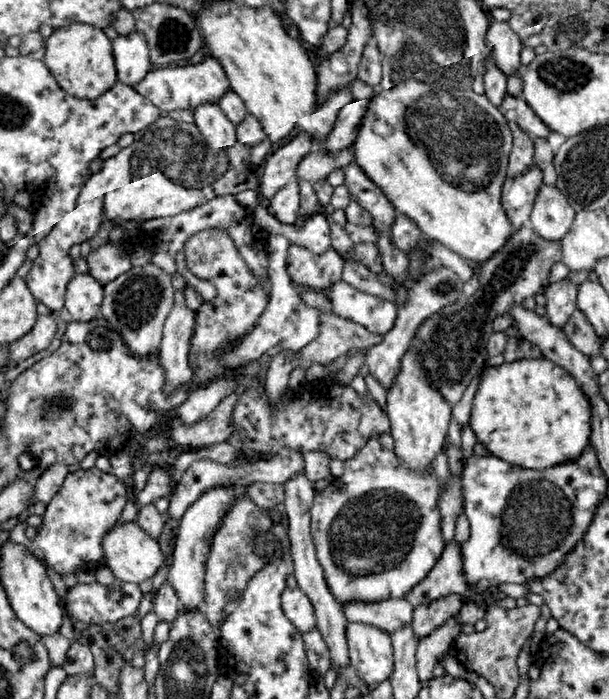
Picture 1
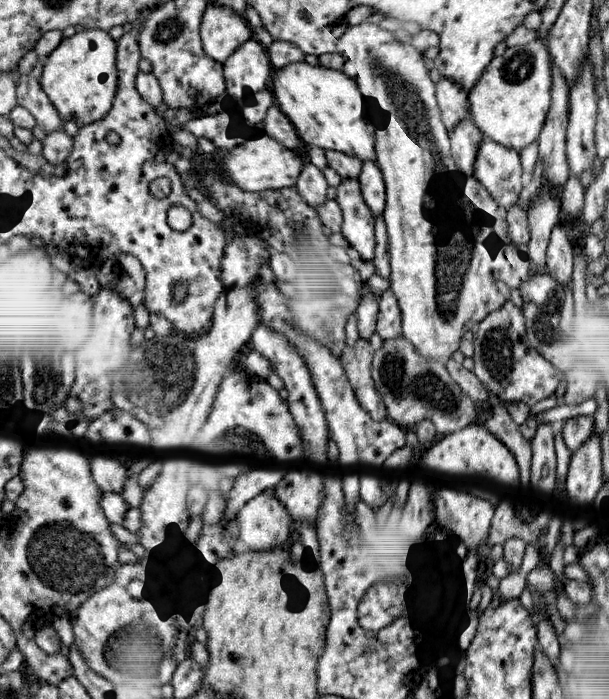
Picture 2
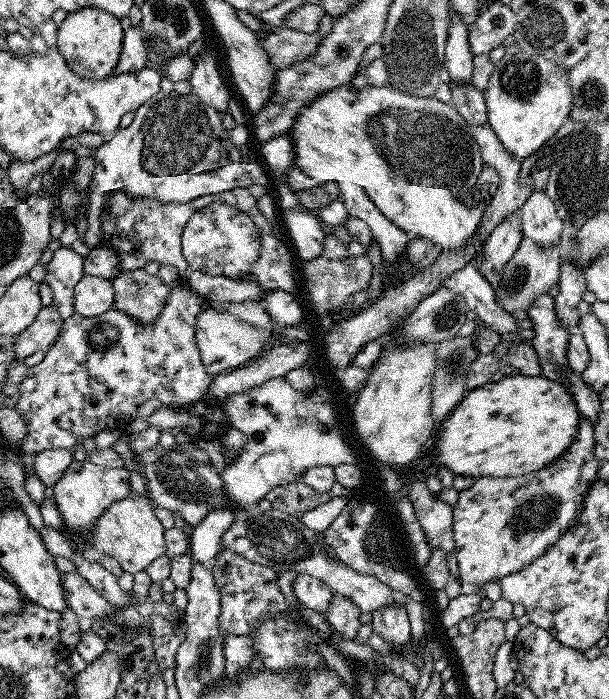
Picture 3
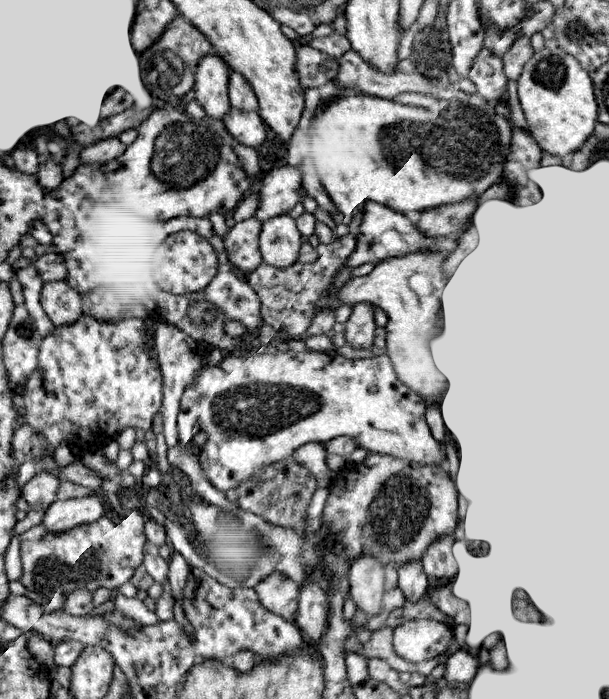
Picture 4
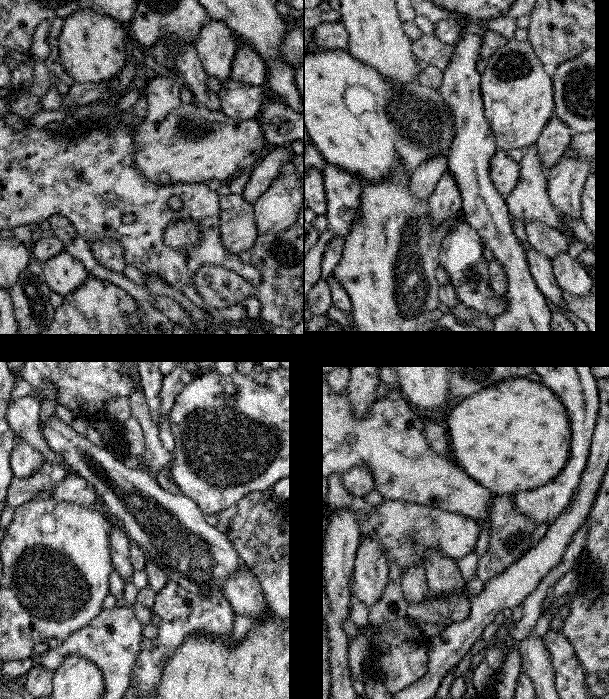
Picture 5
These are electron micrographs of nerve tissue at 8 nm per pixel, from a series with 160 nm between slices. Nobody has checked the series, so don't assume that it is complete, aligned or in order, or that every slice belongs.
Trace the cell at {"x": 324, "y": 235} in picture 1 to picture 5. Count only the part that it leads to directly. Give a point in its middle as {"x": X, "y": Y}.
{"x": 276, "y": 209}

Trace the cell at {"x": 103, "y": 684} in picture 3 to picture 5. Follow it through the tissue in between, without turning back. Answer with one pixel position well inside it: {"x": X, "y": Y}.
{"x": 79, "y": 684}

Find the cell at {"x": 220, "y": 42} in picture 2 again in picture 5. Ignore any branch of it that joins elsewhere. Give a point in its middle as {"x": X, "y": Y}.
{"x": 216, "y": 46}

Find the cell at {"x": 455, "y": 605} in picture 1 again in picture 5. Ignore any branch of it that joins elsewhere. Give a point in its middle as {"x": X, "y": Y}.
{"x": 444, "y": 577}

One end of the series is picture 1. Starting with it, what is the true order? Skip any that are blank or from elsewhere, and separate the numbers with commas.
1, 3, 4, 5, 2

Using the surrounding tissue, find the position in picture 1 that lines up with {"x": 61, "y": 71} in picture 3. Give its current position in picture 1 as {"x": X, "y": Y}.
{"x": 46, "y": 88}

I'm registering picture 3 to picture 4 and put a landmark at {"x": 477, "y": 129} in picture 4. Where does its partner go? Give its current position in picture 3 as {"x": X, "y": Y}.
{"x": 445, "y": 143}

